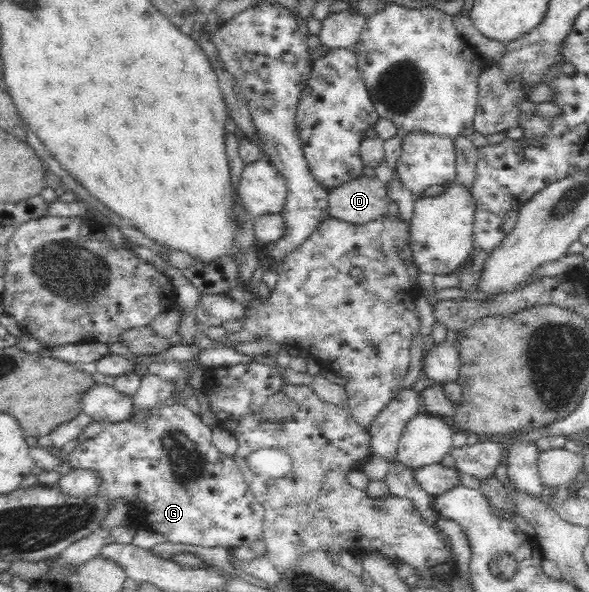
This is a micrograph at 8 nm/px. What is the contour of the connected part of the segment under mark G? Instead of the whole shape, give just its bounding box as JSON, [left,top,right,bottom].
[66,403,265,550]

